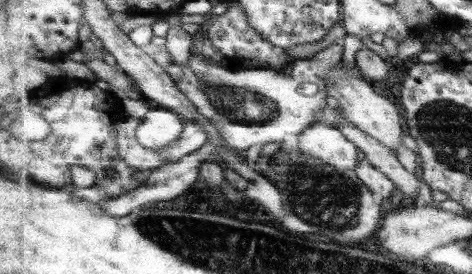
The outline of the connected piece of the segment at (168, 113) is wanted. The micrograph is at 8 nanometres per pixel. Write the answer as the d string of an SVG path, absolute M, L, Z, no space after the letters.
M152 106L142 118L137 130L138 140L145 148L162 151L184 134L186 120L182 115L165 108Z

